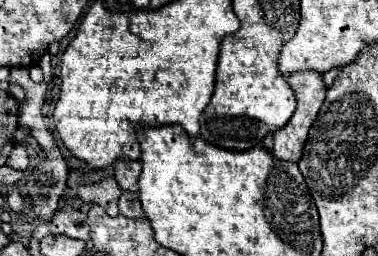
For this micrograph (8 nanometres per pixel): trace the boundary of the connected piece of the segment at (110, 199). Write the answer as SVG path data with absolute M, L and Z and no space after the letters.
M72 171L70 177L70 189L84 201L90 205L100 205L110 217L118 215L118 197L122 195L116 179L112 177L104 177L98 185L82 185L80 173Z

